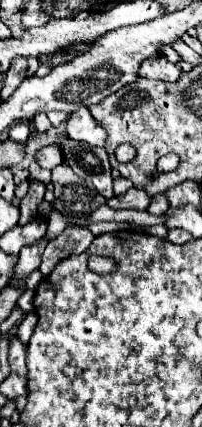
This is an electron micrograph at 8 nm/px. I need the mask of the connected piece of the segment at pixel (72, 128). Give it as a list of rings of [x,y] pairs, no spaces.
[[[81,108],[71,114],[71,118],[67,120],[67,136],[89,146],[103,146],[107,140],[105,128],[99,126],[99,122],[95,122],[87,108]]]

